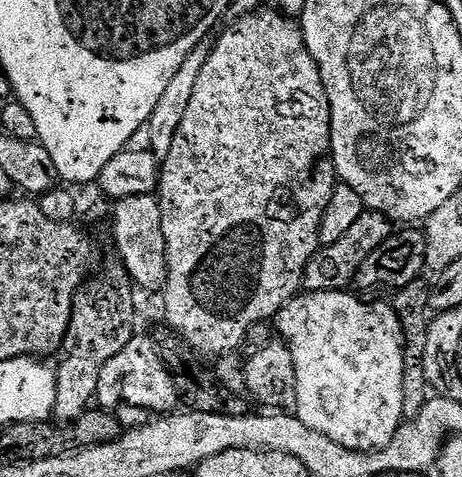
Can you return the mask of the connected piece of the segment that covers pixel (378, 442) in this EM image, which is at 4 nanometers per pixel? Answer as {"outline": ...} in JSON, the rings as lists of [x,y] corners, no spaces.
{"outline":[[[346,290],[341,291],[308,291],[300,293],[287,300],[284,307],[280,307],[279,314],[275,316],[273,323],[277,328],[277,335],[282,342],[287,344],[289,353],[293,357],[293,369],[295,370],[295,397],[293,400],[294,414],[305,425],[309,425],[309,429],[317,429],[317,433],[325,433],[325,437],[329,437],[329,441],[337,441],[337,445],[341,445],[350,451],[379,451],[385,445],[389,445],[389,441],[393,441],[393,437],[397,433],[397,429],[404,422],[403,417],[403,340],[400,332],[394,326],[391,327],[370,307],[367,303],[362,303],[358,299],[360,296],[347,295]]]}

